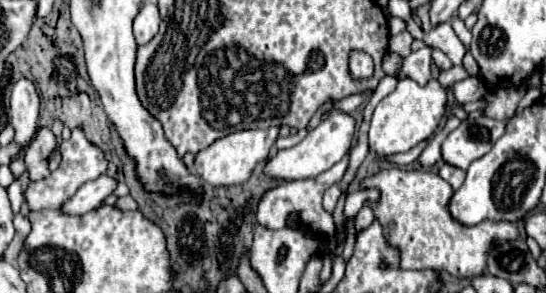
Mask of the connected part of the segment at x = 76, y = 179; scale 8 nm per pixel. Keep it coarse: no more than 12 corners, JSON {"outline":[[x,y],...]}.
{"outline":[[74,129],[60,167],[28,185],[30,211],[58,209],[108,161]]}

